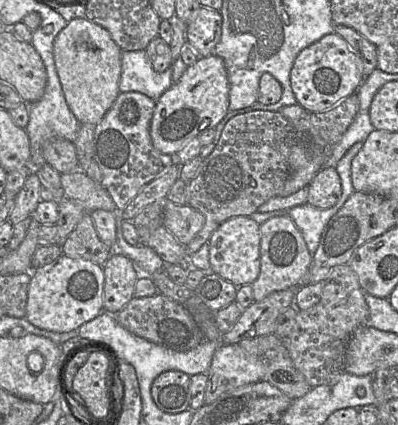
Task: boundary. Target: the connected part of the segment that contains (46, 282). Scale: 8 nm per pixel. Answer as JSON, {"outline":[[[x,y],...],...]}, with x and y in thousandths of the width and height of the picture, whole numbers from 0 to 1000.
{"outline":[[[153,600],[143,612],[78,638],[65,751],[88,769],[131,781],[193,776],[259,732],[259,624]]]}

